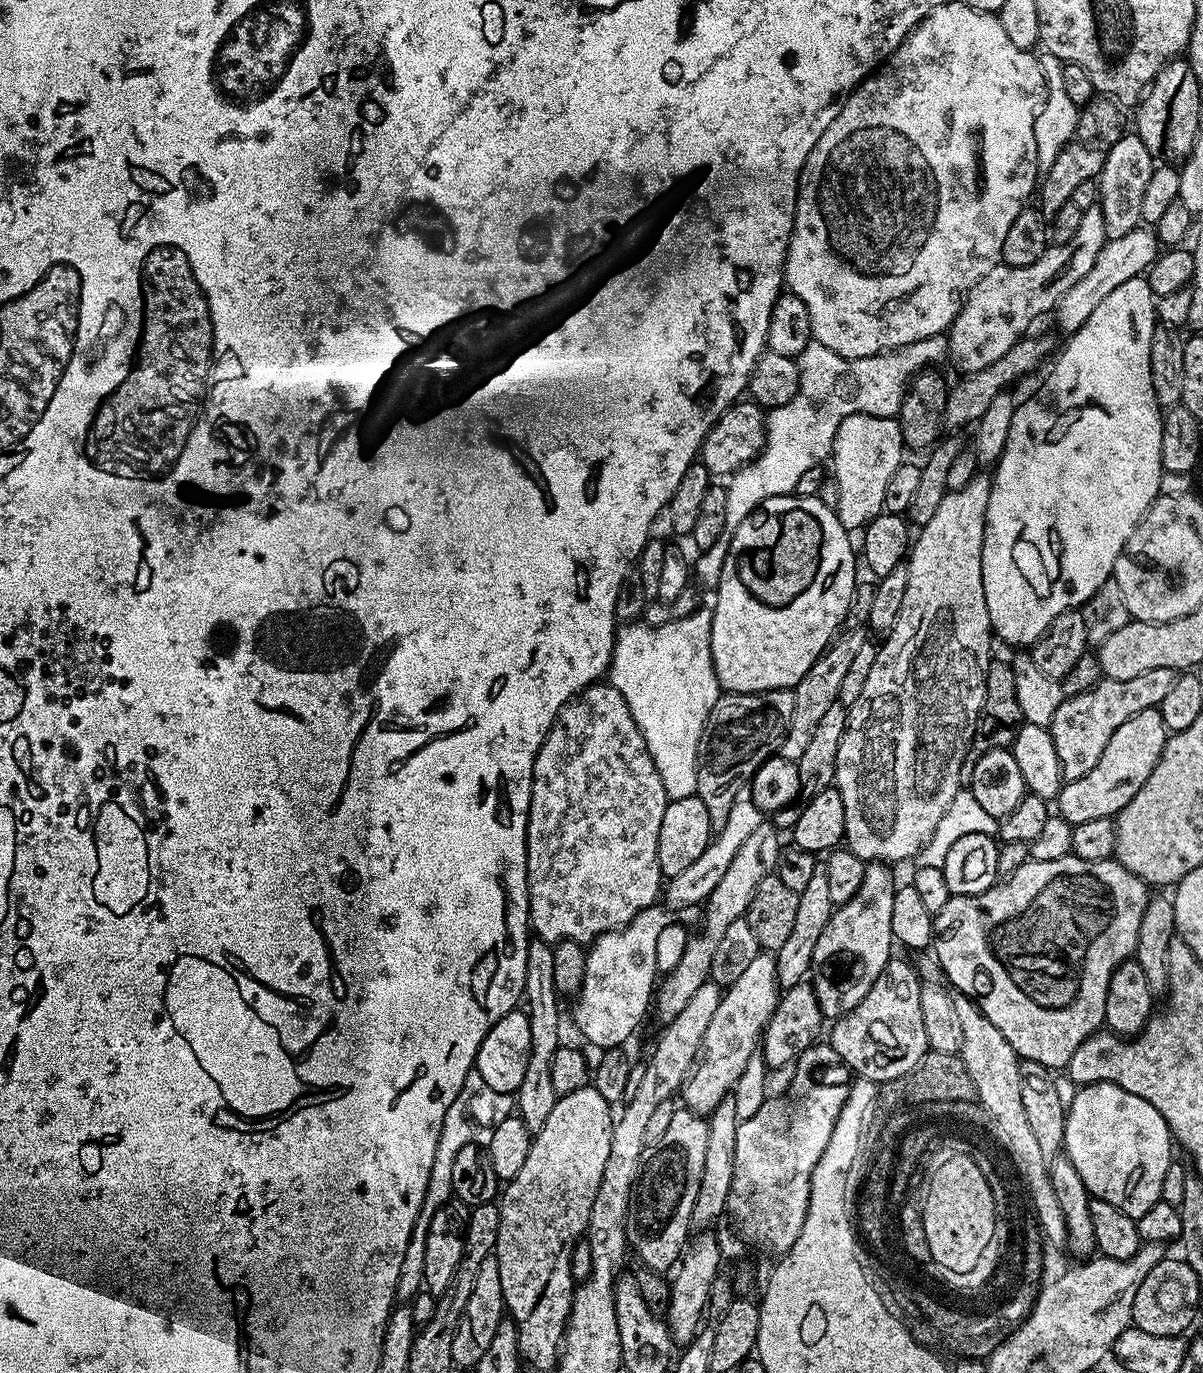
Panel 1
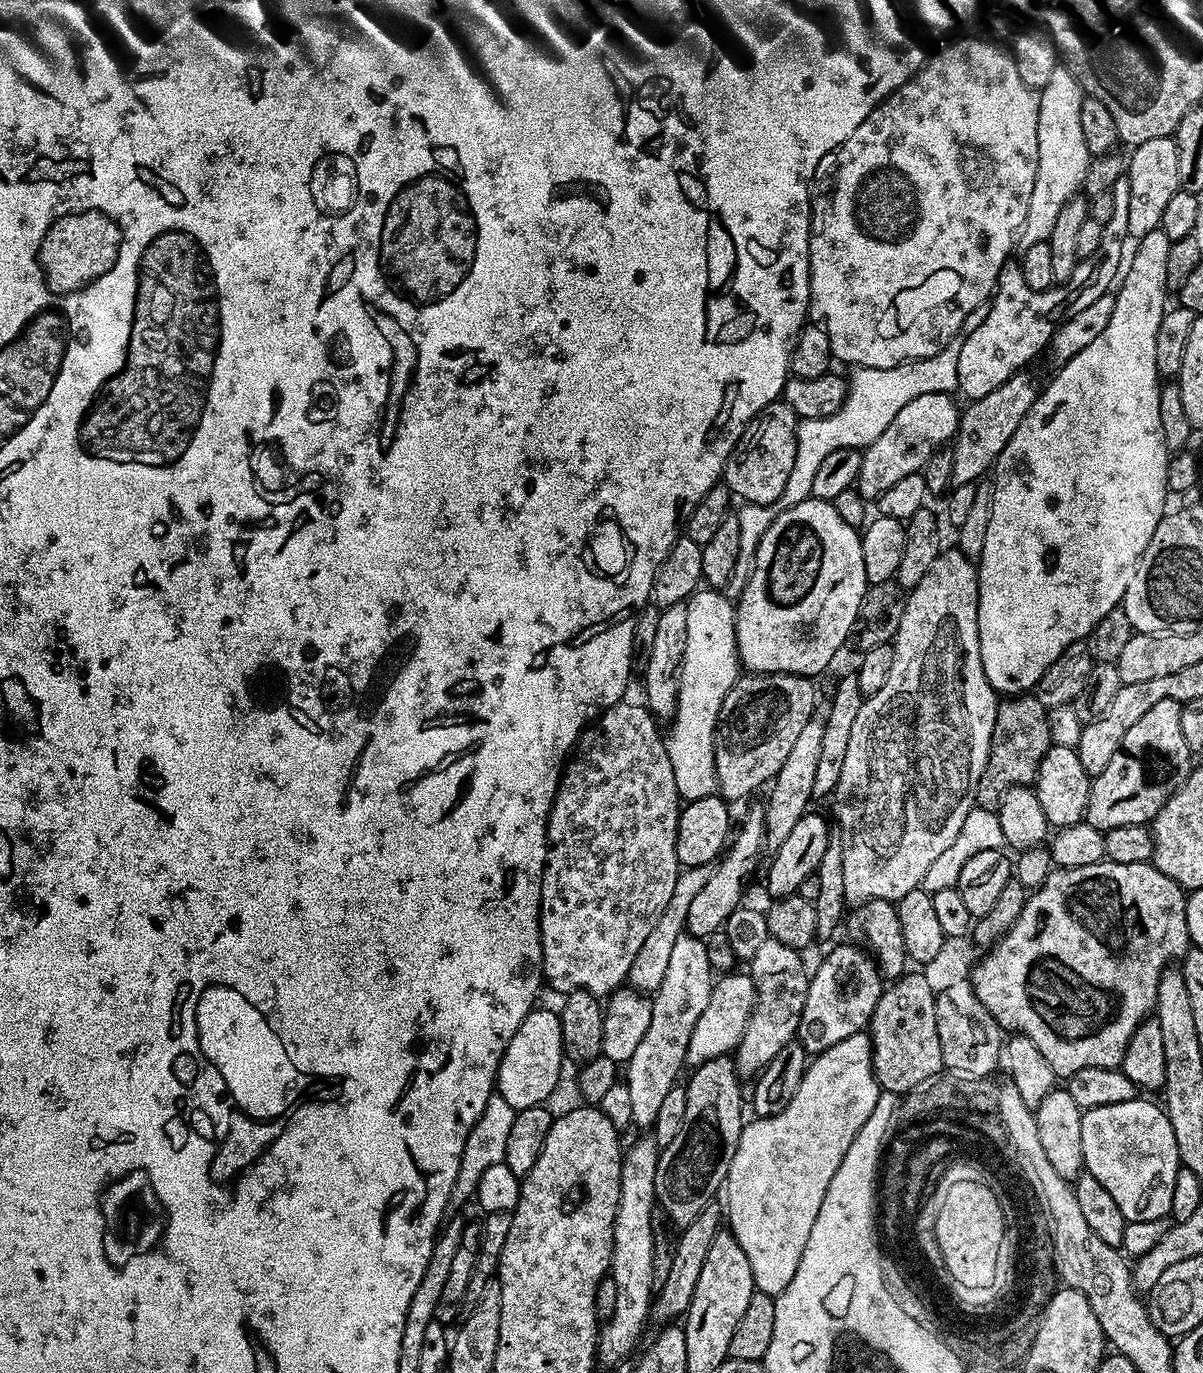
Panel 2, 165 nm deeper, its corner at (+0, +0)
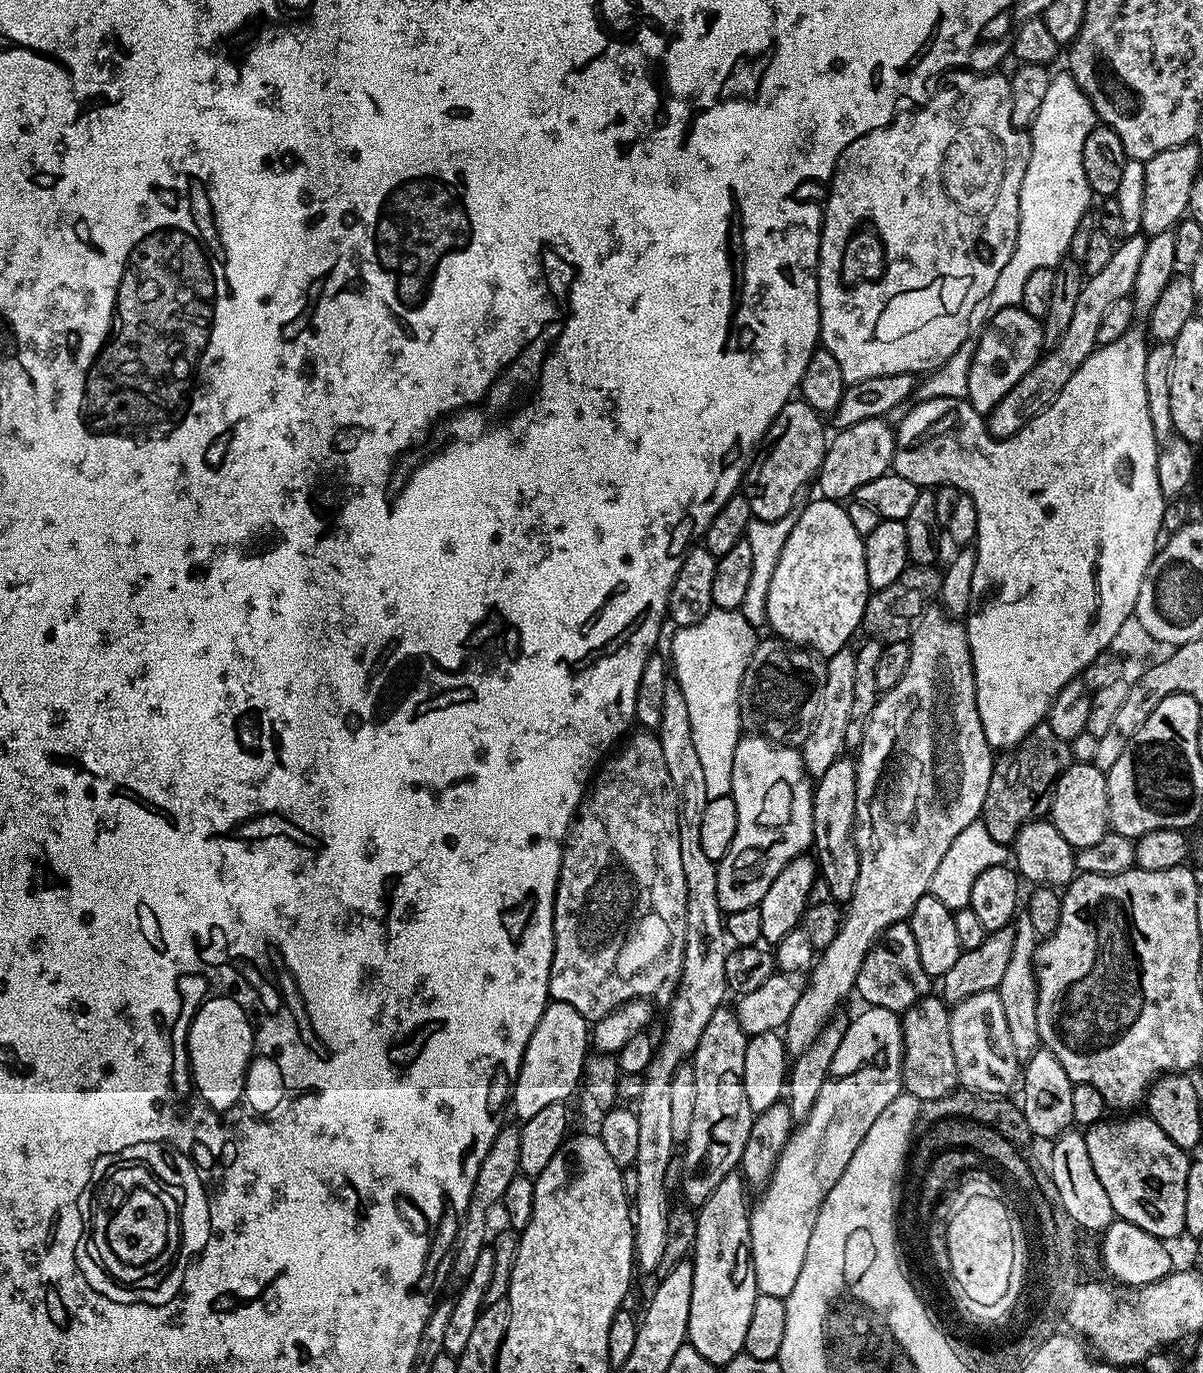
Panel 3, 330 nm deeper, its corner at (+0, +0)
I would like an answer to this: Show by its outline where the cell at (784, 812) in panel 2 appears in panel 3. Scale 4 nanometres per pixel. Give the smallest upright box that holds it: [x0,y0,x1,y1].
[798,647,855,778]

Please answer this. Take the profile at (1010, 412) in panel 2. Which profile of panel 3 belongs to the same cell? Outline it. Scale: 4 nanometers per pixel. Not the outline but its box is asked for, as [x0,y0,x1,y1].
[987,235,1147,440]

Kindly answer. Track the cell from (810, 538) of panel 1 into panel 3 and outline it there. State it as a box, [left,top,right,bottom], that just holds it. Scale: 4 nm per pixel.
[766,498,869,658]

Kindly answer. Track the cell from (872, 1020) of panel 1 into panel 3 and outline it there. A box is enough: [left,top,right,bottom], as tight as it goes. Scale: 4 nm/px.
[900,994,960,1102]

